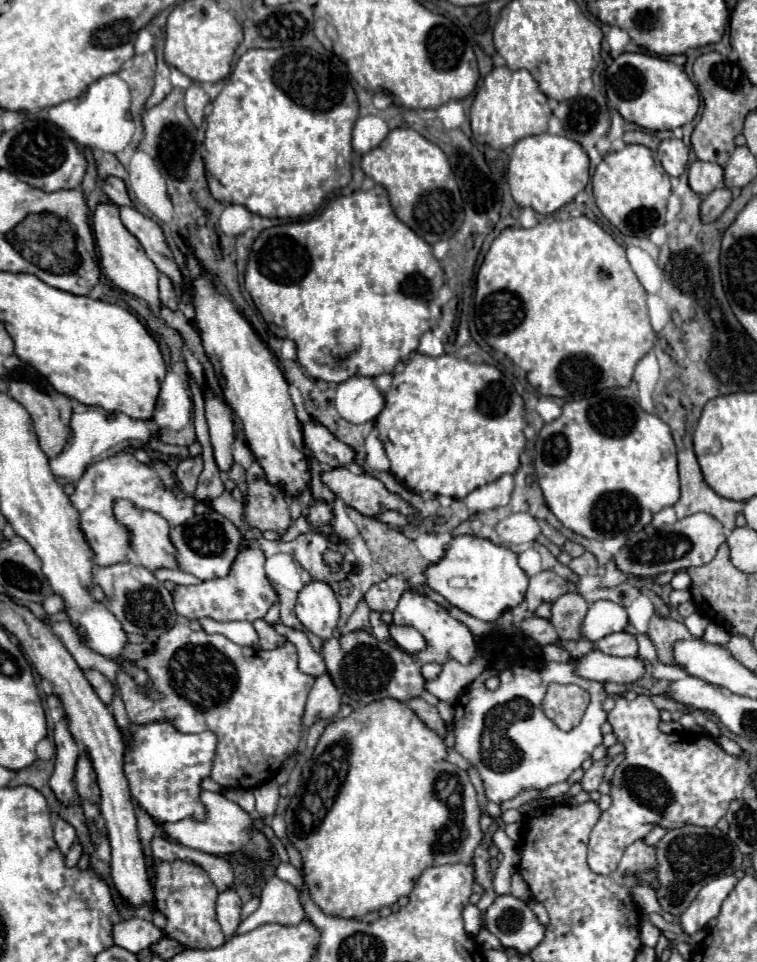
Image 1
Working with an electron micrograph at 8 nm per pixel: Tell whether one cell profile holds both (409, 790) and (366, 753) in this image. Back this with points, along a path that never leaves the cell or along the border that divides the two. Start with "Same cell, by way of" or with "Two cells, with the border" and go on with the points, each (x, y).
Same cell, by way of (387, 771)

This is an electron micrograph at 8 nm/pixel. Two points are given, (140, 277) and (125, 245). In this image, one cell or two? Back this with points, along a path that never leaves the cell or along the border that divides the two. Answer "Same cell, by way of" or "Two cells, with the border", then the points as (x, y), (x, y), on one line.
Same cell, by way of (139, 277)

